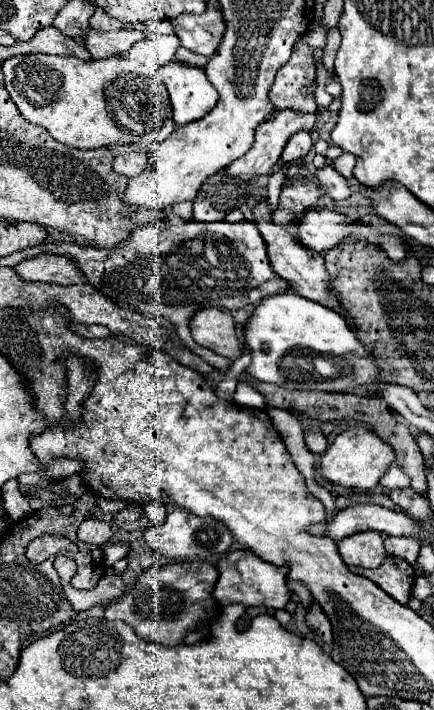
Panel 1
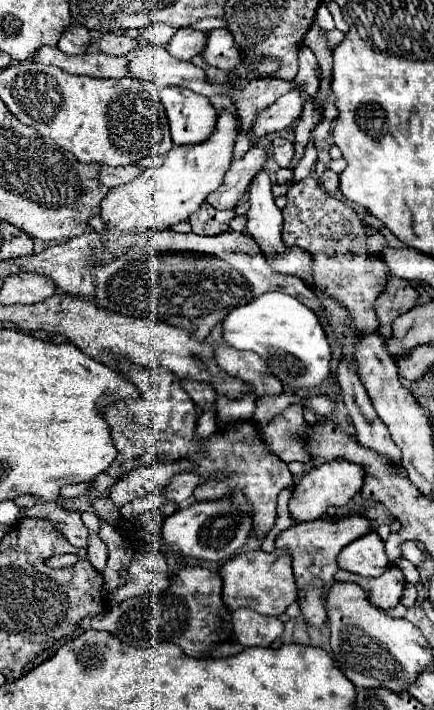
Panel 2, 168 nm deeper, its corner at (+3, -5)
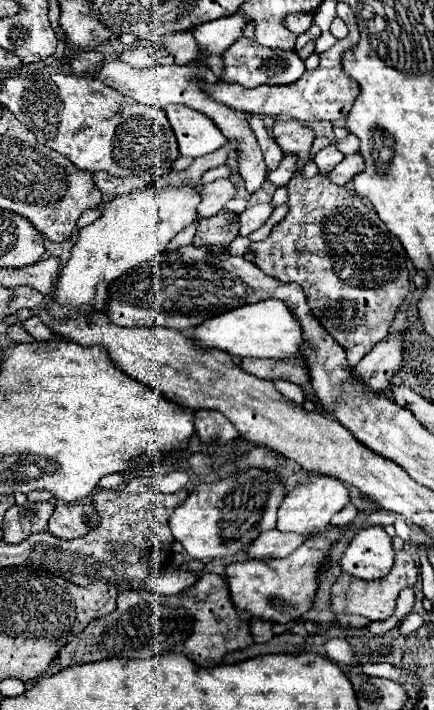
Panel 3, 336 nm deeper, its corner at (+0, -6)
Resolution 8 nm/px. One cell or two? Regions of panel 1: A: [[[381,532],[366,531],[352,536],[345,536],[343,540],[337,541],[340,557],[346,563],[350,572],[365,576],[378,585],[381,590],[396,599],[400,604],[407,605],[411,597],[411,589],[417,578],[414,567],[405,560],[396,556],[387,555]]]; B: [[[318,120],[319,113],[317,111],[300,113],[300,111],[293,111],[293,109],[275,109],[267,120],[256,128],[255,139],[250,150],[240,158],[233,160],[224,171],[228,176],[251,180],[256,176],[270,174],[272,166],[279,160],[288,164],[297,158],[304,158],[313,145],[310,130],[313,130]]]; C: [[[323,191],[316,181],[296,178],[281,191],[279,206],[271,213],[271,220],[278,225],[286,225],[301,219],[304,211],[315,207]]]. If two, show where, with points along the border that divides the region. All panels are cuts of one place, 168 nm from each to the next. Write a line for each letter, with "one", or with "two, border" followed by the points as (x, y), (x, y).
A: two, border (387, 555), (375, 568), (364, 568), (357, 565), (348, 567)
B: two, border (309, 132), (303, 129), (296, 131), (287, 140), (279, 159)
C: one

